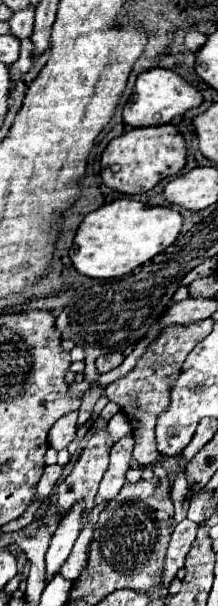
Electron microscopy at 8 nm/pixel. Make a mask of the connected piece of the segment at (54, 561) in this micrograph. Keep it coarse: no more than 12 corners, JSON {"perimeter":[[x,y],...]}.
{"perimeter":[[76,505],[56,529],[48,553],[44,583],[62,569],[80,533]]}

